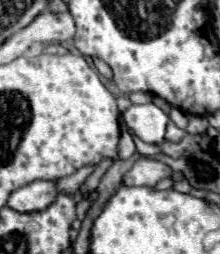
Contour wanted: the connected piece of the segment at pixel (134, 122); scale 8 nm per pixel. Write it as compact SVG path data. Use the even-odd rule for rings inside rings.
M149 102L149 104L133 104L123 112L123 122L143 142L163 144L169 116L159 106L155 106L153 102Z

